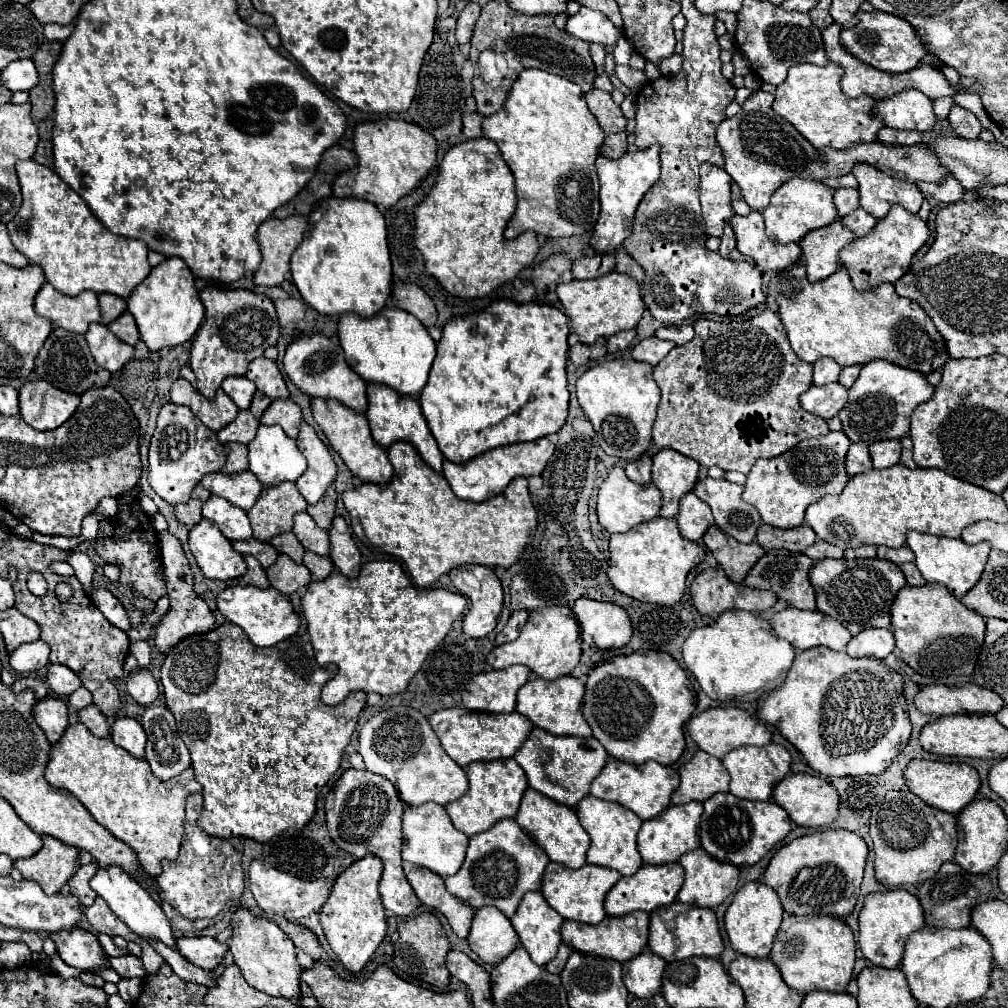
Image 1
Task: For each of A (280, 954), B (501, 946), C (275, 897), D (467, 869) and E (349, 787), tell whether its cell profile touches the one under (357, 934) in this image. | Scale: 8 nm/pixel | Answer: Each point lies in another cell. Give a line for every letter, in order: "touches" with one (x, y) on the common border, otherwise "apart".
A: apart
B: apart
C: touches (326, 899)
D: apart
E: touches (380, 876)

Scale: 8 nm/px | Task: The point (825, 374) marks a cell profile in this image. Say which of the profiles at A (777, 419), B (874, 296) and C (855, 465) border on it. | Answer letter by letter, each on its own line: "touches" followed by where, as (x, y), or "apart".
A: touches (812, 374)
B: touches (829, 357)
C: apart

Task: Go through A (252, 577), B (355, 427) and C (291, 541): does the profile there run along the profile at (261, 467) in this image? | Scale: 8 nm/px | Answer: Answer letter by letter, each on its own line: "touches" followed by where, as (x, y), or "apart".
A: apart
B: apart
C: apart

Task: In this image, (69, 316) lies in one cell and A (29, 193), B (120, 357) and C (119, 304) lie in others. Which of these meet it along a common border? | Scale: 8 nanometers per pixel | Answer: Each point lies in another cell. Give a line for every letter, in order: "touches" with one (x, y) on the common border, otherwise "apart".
A: touches (69, 295)
B: touches (91, 323)
C: touches (99, 308)

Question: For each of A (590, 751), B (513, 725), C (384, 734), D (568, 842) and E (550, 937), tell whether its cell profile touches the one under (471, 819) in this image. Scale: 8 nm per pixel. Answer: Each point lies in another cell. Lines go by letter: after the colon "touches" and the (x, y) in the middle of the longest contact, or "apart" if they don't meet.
A: touches (522, 769)
B: touches (488, 761)
C: touches (464, 792)
D: touches (520, 802)
E: apart

